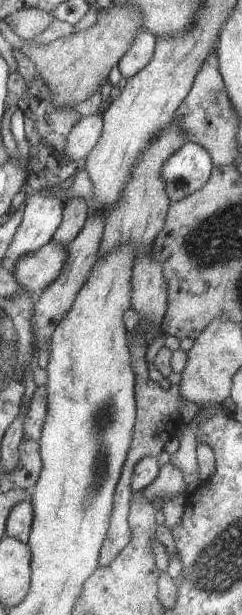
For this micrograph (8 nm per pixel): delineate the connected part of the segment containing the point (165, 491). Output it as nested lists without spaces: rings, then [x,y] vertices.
[[[170,461],[161,466],[158,477],[143,489],[142,495],[148,501],[153,501],[157,497],[167,501],[171,497],[186,494],[187,485],[184,473]]]

